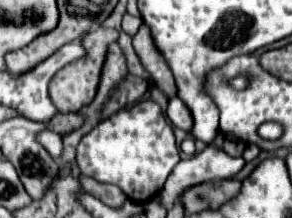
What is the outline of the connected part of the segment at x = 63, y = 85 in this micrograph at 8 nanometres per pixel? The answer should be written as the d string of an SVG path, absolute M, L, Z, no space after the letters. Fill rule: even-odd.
M99 25L94 32L82 39L82 46L86 46L86 58L78 60L78 62L70 62L70 66L58 70L58 74L54 74L54 78L50 80L50 98L56 106L58 112L78 112L82 106L90 104L96 88L98 88L98 80L100 80L100 70L104 64L104 56L106 56L106 48L110 42L116 42L116 38L104 38L104 27Z

